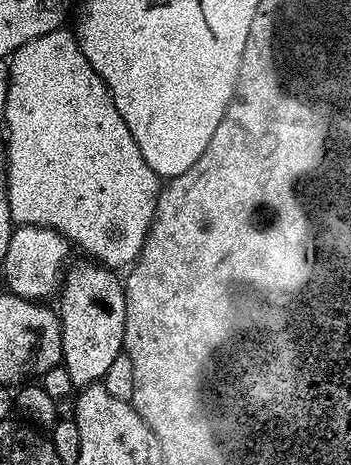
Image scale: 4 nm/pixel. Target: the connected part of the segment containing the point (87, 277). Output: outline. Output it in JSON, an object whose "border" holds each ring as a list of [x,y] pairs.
{"border":[[[83,260],[80,266],[66,271],[61,278],[63,303],[57,306],[61,344],[62,366],[69,372],[76,388],[102,383],[105,372],[109,372],[113,360],[124,353],[125,304],[127,291],[114,269],[94,260]]]}

